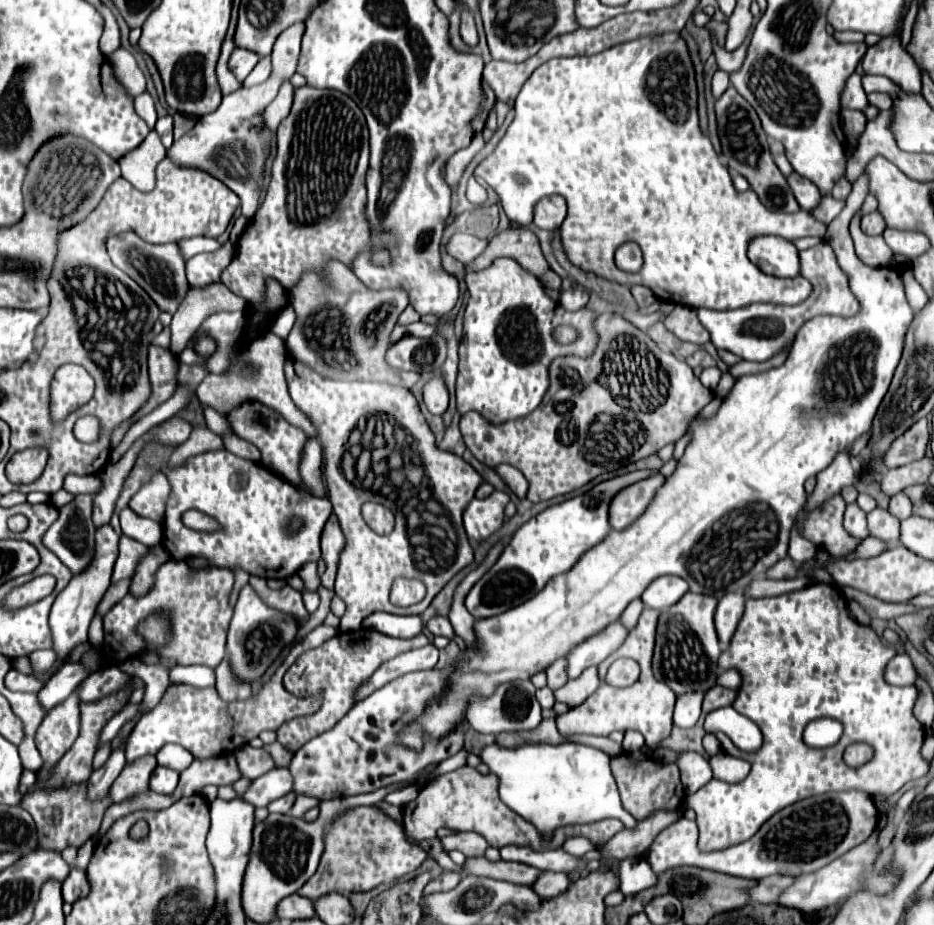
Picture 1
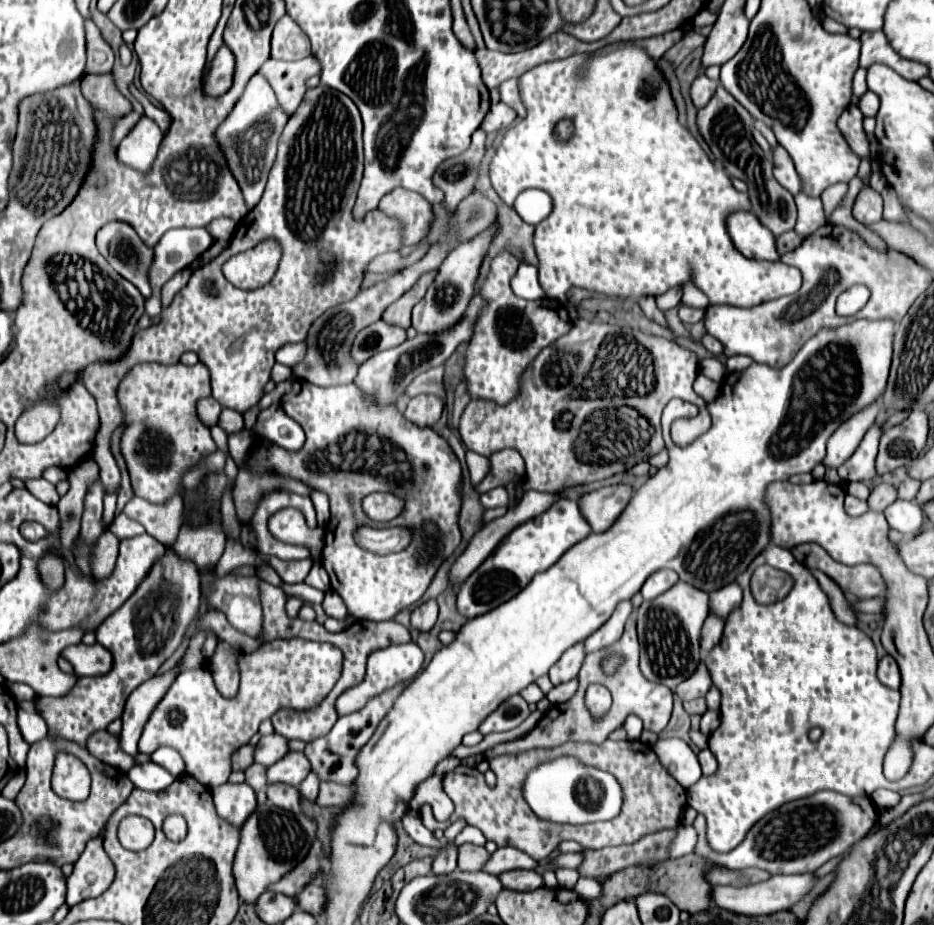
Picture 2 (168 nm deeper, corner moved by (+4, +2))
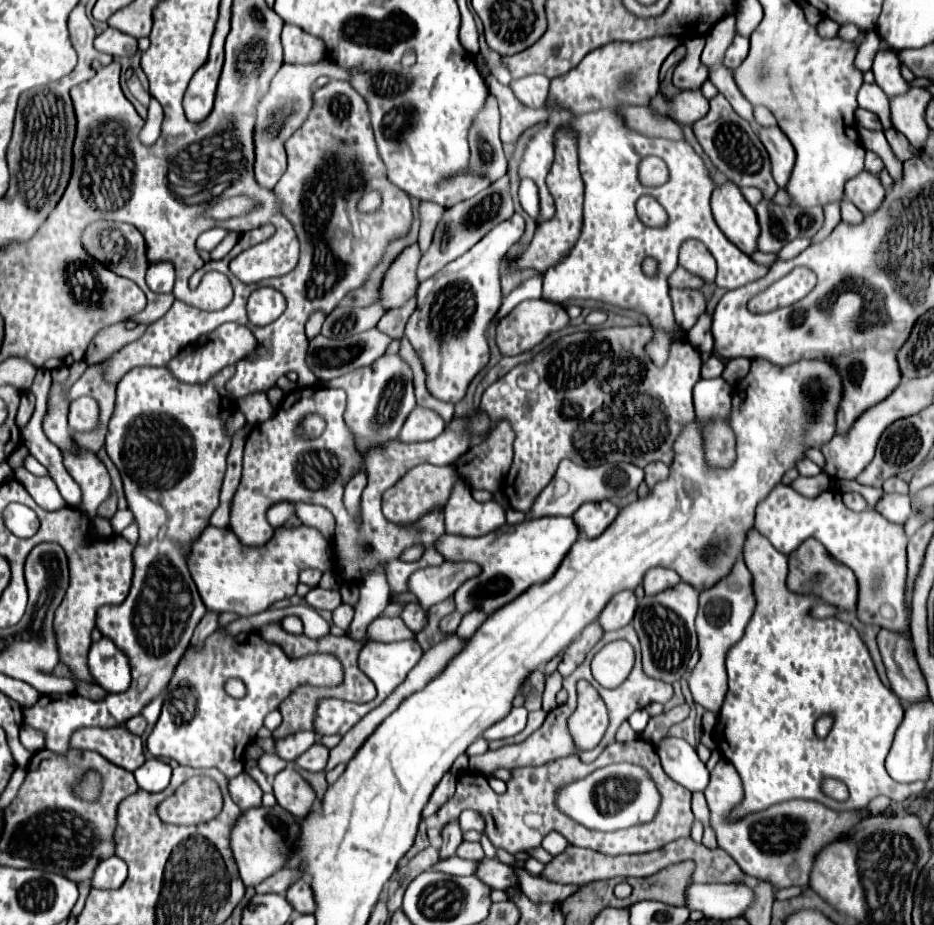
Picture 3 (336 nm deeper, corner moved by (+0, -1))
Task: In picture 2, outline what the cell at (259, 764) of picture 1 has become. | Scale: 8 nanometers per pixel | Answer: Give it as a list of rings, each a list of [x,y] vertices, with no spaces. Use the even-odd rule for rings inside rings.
[[[262,736],[256,750],[254,750],[254,762],[262,766],[272,766],[276,760],[286,756],[288,752],[288,740],[284,736]]]

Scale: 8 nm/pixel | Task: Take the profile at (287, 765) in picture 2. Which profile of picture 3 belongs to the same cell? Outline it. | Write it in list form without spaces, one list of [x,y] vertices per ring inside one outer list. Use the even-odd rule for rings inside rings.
[[[314,743],[304,755],[300,755],[296,759],[296,763],[298,763],[298,767],[308,769],[308,771],[324,771],[324,767],[328,763],[328,753],[330,753],[330,749],[326,745]]]

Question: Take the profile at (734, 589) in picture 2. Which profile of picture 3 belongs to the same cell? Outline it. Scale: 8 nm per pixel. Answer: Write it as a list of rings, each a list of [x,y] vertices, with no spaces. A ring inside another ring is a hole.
[[[738,559],[732,571],[722,577],[714,587],[704,589],[700,593],[700,607],[696,615],[696,633],[698,633],[698,651],[700,659],[696,669],[688,675],[688,687],[696,703],[704,709],[718,713],[722,707],[722,693],[726,695],[726,655],[734,643],[738,643],[744,635],[744,629],[754,613],[756,599],[752,591],[752,575],[742,559]]]

